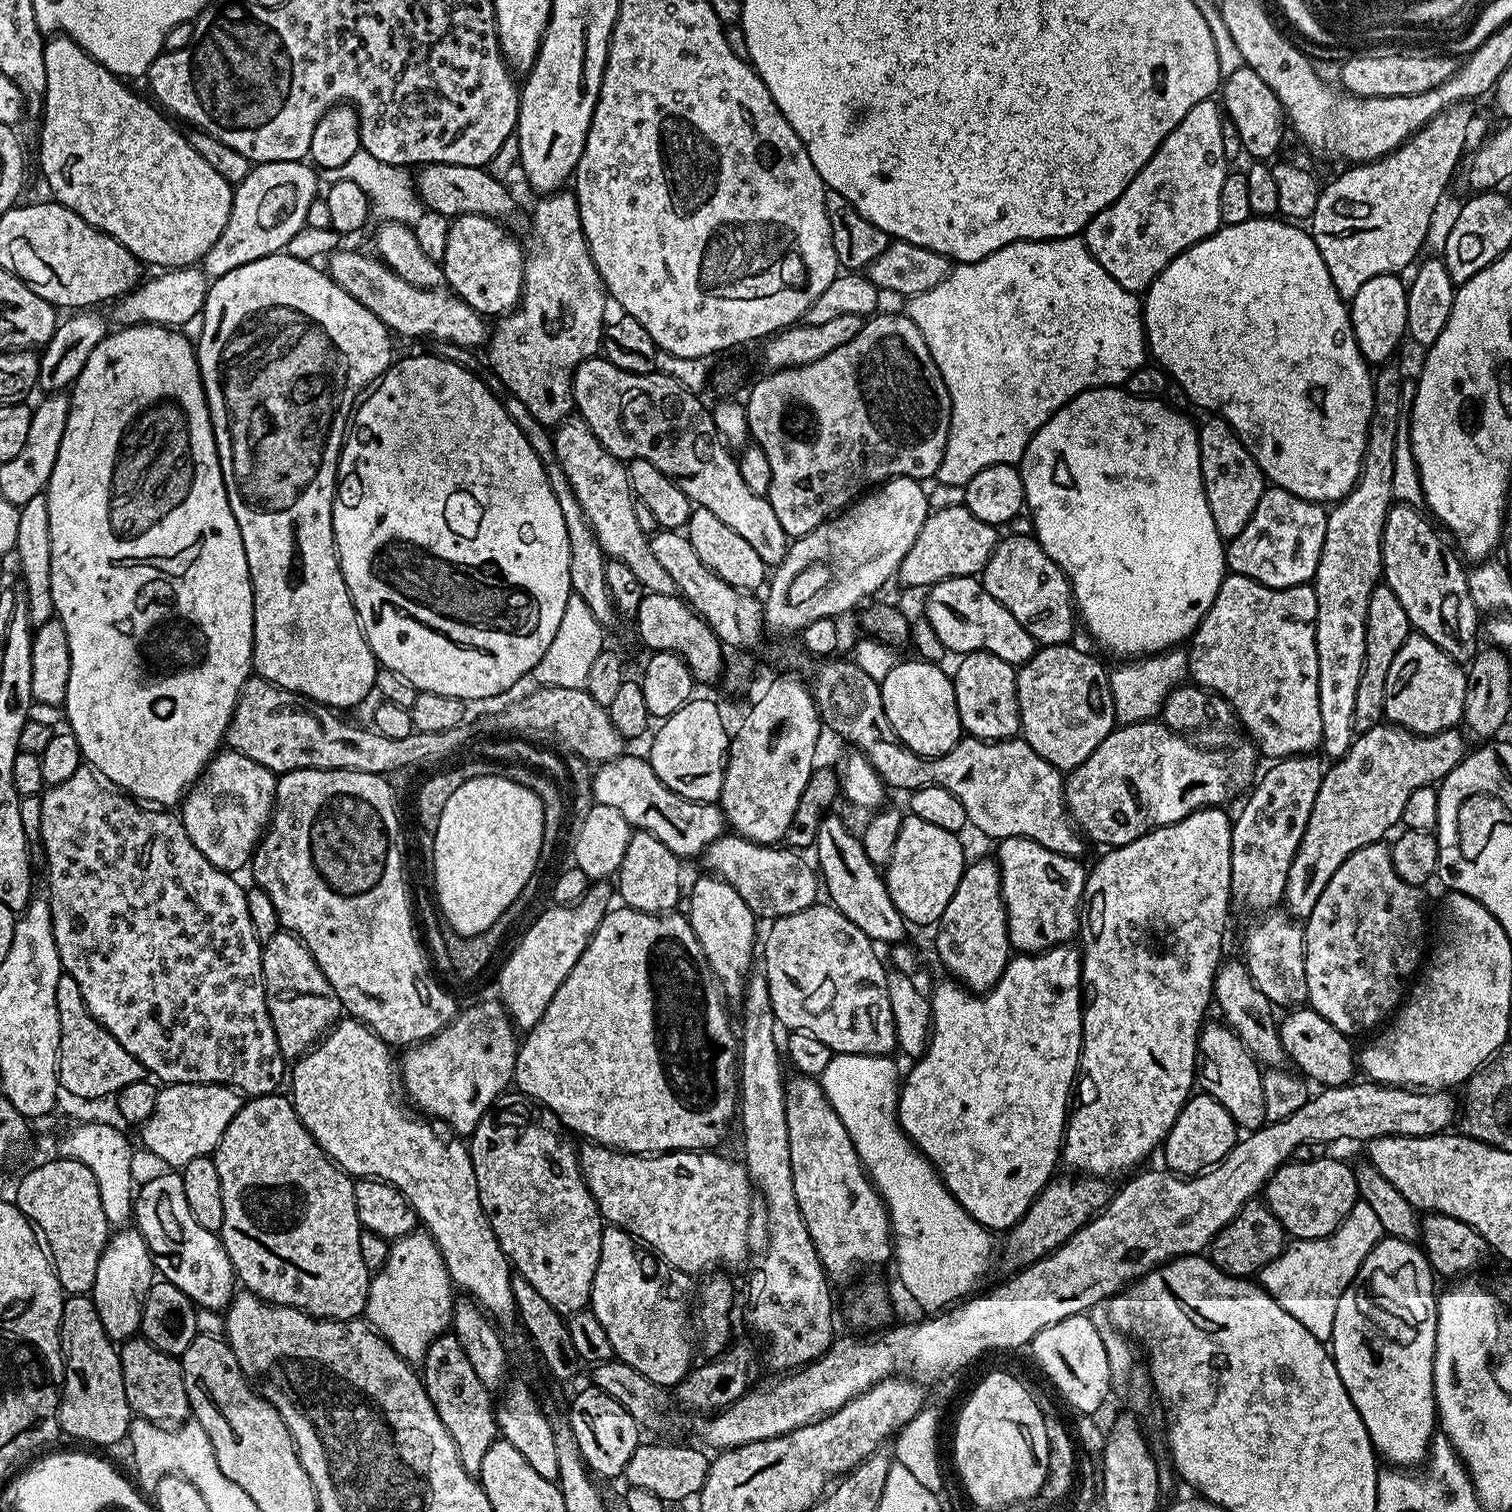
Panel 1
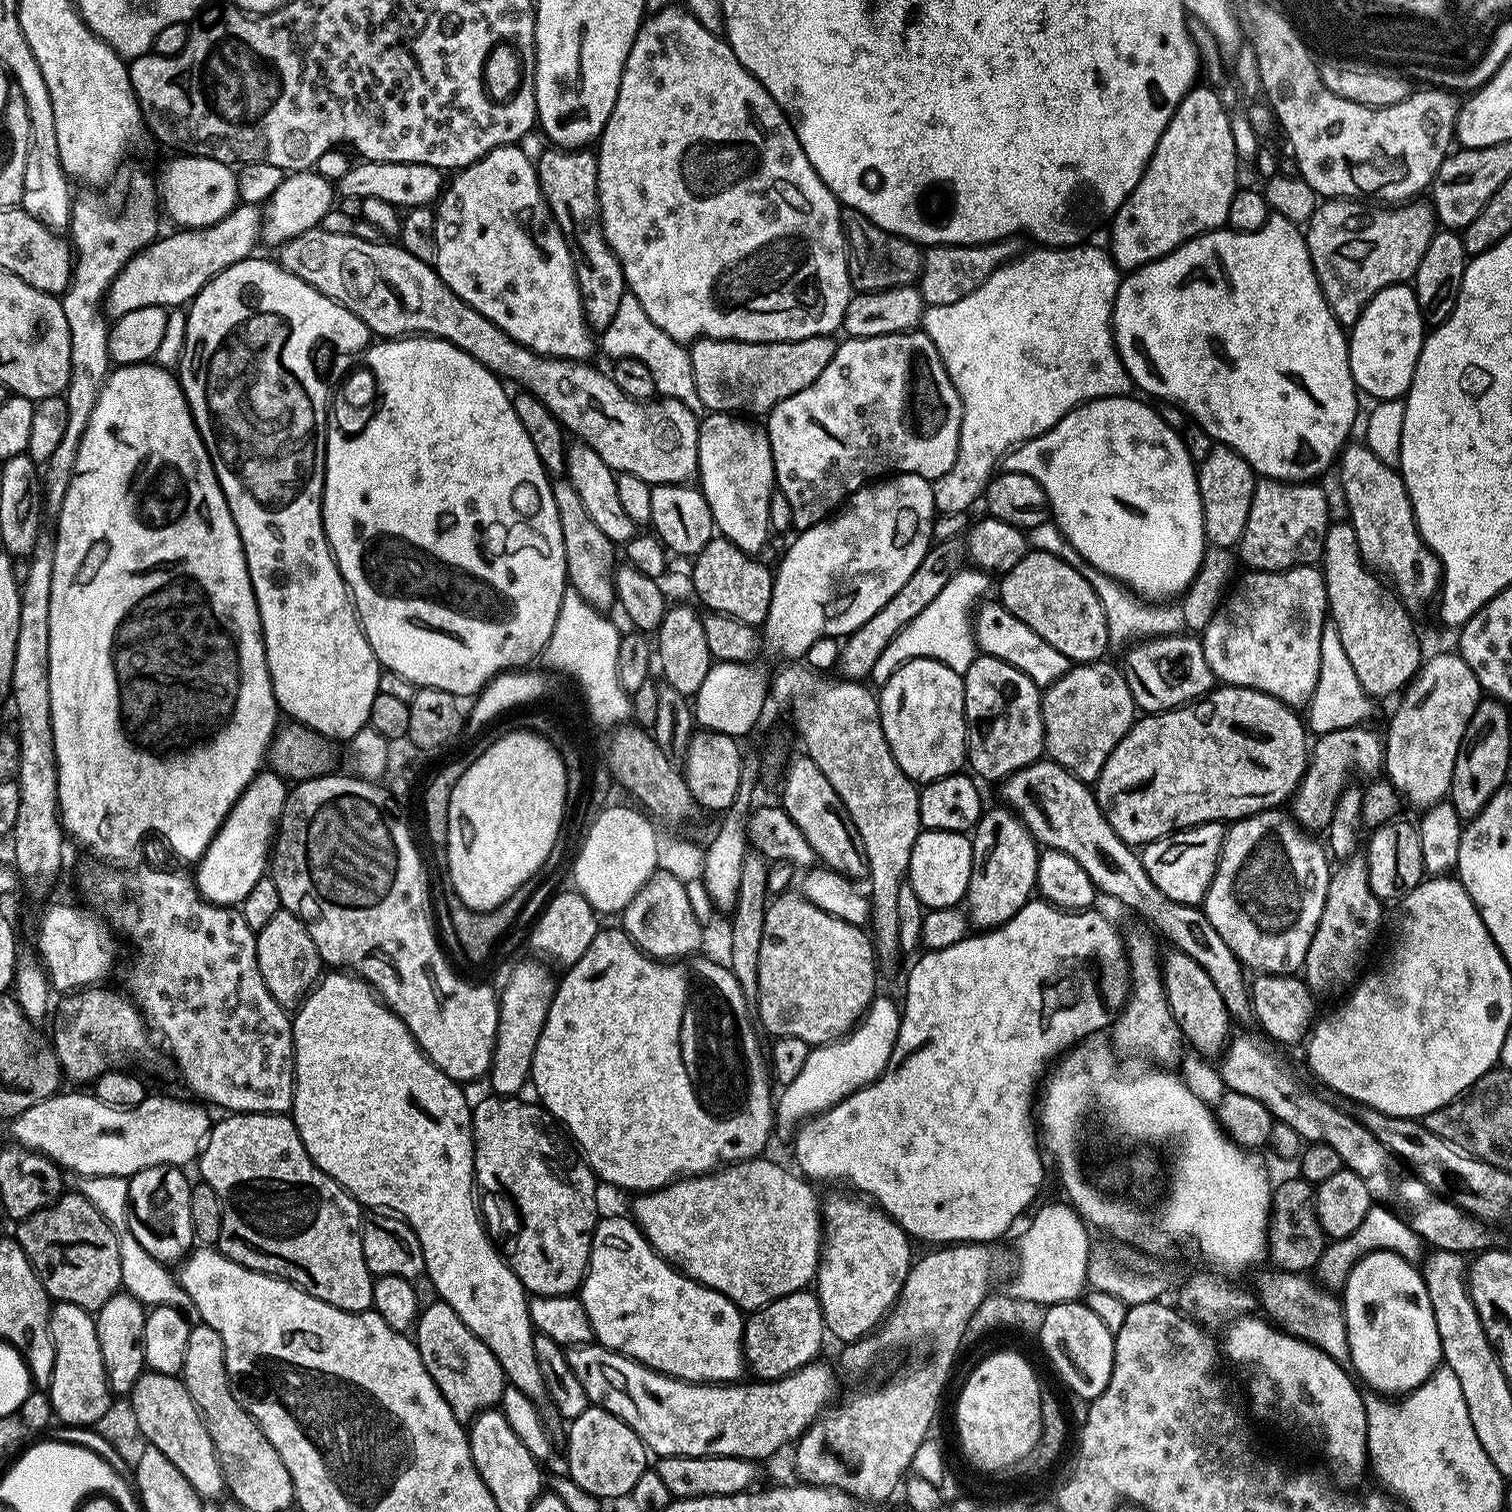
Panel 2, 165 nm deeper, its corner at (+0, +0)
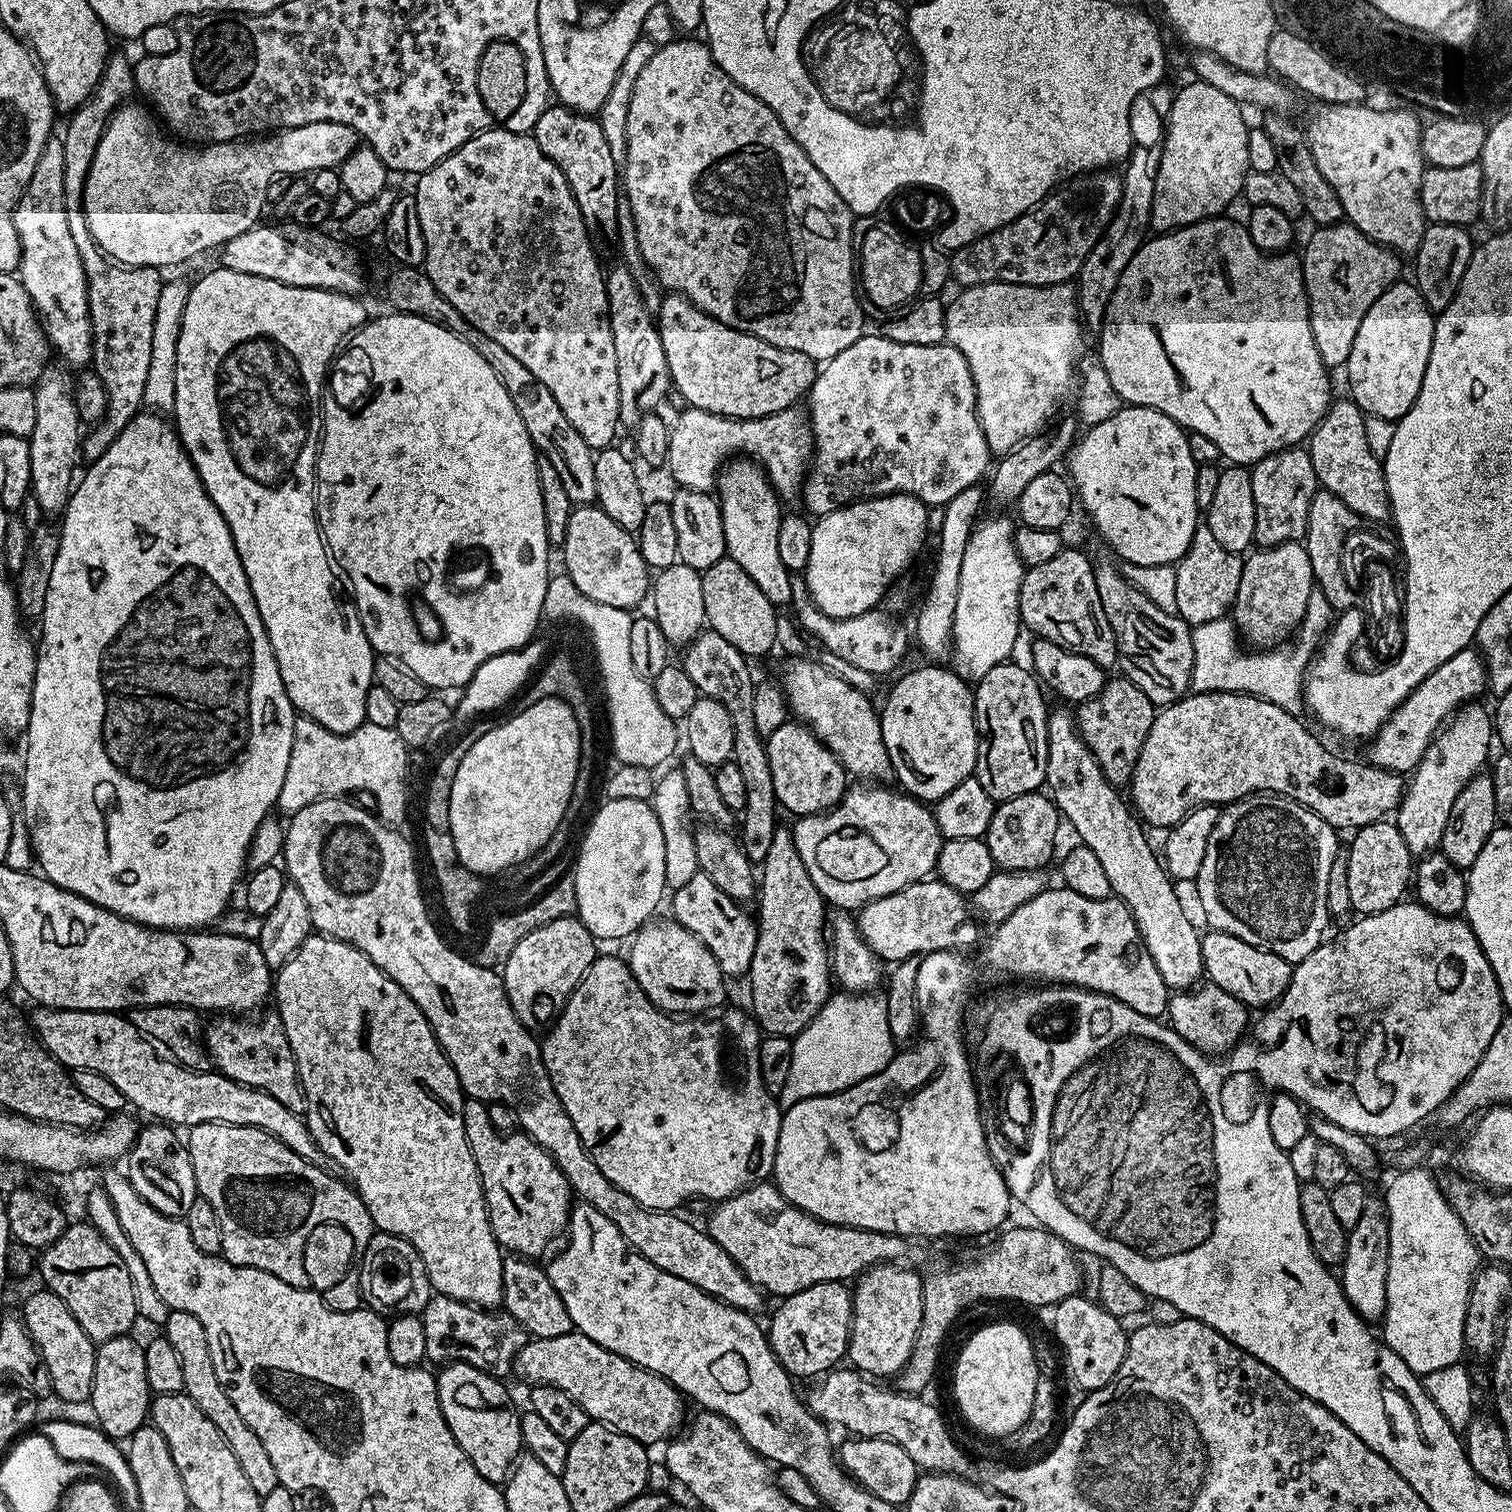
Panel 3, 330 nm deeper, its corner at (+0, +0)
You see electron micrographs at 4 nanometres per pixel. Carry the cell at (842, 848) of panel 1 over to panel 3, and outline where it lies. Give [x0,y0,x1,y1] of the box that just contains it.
[766,722,846,817]

